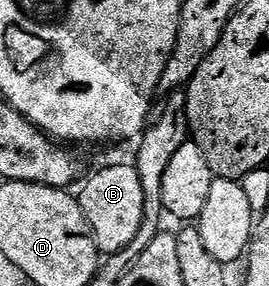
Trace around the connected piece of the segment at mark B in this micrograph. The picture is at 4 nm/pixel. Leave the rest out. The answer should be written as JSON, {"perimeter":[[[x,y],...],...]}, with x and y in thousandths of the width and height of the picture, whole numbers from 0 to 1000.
{"perimeter":[[[472,570],[398,577],[331,619],[305,636],[309,664],[286,675],[294,720],[316,752],[323,790],[338,797],[338,825],[349,829],[372,888],[435,885],[487,850],[524,790],[535,727],[524,612],[509,612],[498,573]]]}

